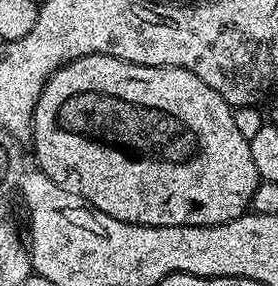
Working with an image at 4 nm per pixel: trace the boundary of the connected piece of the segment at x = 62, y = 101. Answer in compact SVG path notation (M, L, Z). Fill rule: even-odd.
M88 54L58 68L41 90L39 104L35 104L33 113L31 154L39 169L55 184L63 187L71 184L72 189L89 205L115 220L136 226L218 226L246 213L250 209L249 201L259 187L255 160L251 160L249 139L239 133L239 128L235 128L233 112L234 107L228 106L223 96L215 92L215 88L207 88L207 84L203 84L203 80L199 80L199 76L190 70L174 66L136 66L133 62L124 62L122 58L110 54Z

